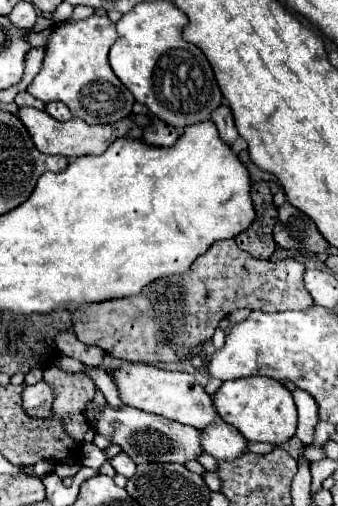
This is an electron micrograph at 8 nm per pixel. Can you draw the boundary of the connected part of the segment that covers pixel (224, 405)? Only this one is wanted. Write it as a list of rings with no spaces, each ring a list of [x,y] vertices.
[[[250,376],[224,382],[212,396],[220,418],[242,432],[248,442],[270,442],[274,446],[288,442],[296,432],[296,404],[292,392],[274,378]]]

